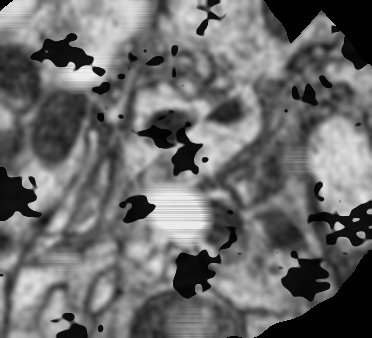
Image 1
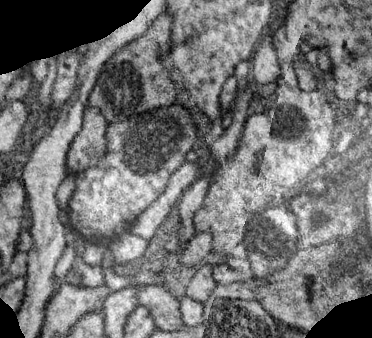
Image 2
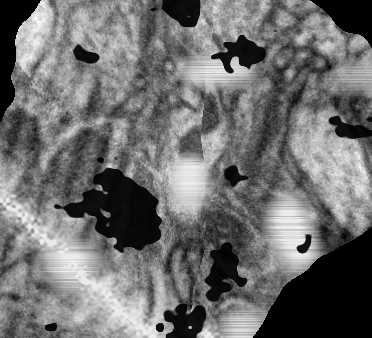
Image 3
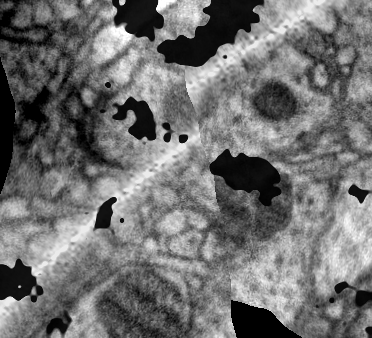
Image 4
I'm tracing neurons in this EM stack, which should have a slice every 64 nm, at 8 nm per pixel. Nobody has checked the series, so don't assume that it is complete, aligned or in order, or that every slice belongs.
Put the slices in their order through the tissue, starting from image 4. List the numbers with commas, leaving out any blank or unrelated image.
4, 2, 1, 3

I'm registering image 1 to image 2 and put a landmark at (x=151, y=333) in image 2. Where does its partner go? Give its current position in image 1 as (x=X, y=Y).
(x=112, y=297)

